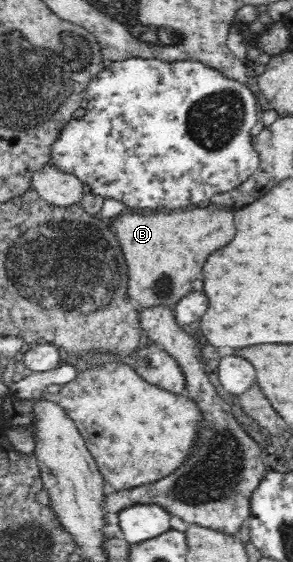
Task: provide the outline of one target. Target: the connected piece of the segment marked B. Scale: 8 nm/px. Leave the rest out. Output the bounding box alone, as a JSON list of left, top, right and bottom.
[111,207,235,309]

